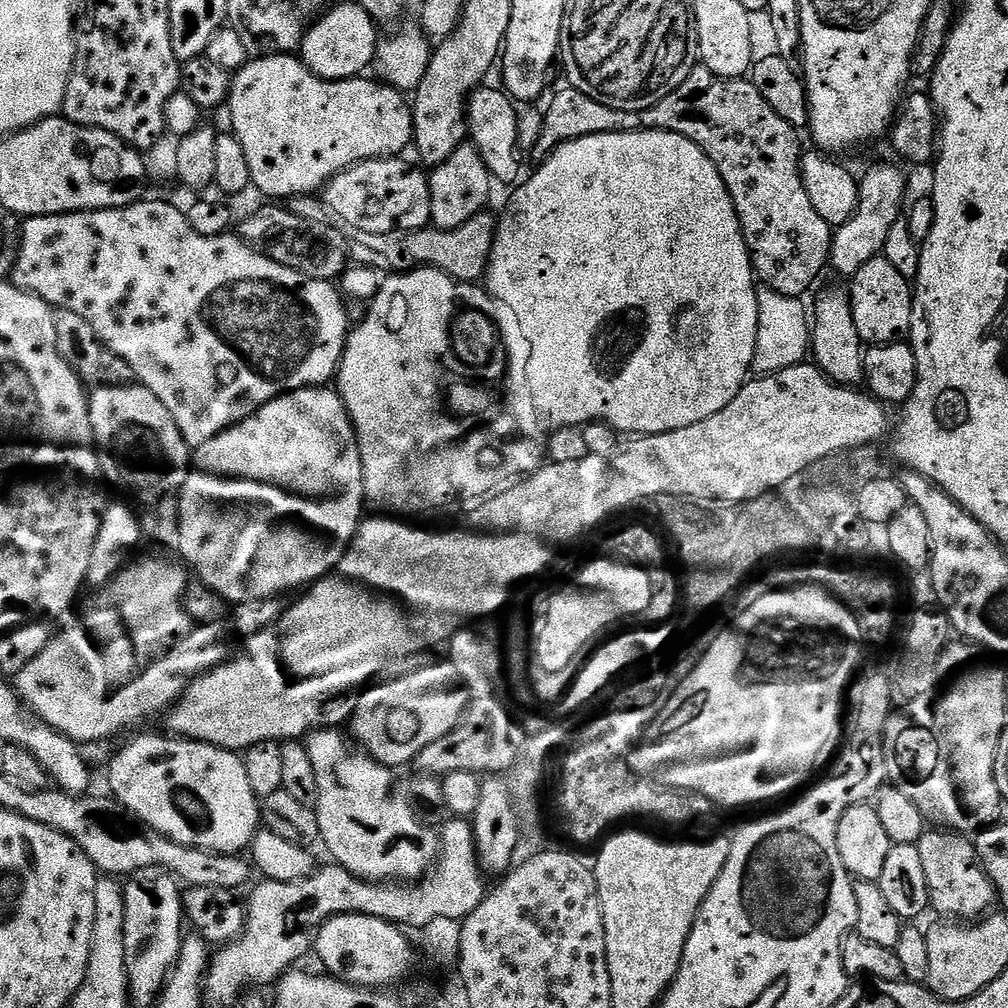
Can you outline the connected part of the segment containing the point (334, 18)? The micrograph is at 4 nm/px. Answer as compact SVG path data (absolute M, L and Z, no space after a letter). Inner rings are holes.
M359 2L333 3L332 7L309 28L298 49L299 59L322 80L351 80L373 67L378 43L378 25Z

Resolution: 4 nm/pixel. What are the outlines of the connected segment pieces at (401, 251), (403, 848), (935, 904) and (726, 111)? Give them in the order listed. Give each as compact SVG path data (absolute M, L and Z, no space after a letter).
M489 211L479 212L474 218L463 224L462 227L455 227L454 230L444 230L435 226L429 226L418 231L388 231L379 232L378 234L366 234L365 231L354 230L353 250L360 252L363 248L371 248L368 256L371 267L377 271L391 272L399 274L401 272L412 271L417 267L431 267L446 272L453 280L460 280L464 283L475 283L476 279L480 279L487 273L490 250L493 248L493 238L496 236L497 219L495 215L490 215Z
M317 730L307 737L306 747L314 774L318 778L318 794L314 811L320 827L320 840L328 847L333 861L363 880L373 882L416 882L431 869L438 855L438 836L433 829L420 824L410 810L403 791L396 788L393 769L373 760L340 730Z
M951 830L936 831L940 832L925 831L919 843L922 867L926 870L926 886L930 886L931 907L934 912L936 908L940 918L955 918L960 922L979 921L985 915L983 912L992 903L997 903L998 897L992 879L984 873L976 856L976 845L967 835Z
M697 66L690 78L686 78L686 82L678 86L678 90L666 94L662 102L641 112L614 110L614 106L602 106L602 102L594 102L590 94L582 94L582 90L571 86L564 86L561 92L554 92L551 93L553 96L548 109L544 108L542 112L540 137L530 151L532 156L537 156L537 161L547 160L559 144L586 138L590 134L645 130L677 132L697 144L710 158L710 162L714 162L718 174L722 174L722 182L726 182L726 190L730 190L734 210L744 231L748 253L752 255L752 267L763 287L773 288L778 294L800 298L805 295L803 292L811 290L812 283L820 276L820 271L829 267L834 230L828 225L826 218L820 217L818 210L814 210L814 205L810 203L810 197L806 194L806 186L800 173L801 133L794 126L790 126L786 118L770 110L766 98L758 94L751 79L727 80L714 74L709 68Z

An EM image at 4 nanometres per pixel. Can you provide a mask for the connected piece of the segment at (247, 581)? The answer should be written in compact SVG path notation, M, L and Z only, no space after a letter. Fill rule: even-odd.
M328 386L300 388L297 392L288 392L264 404L253 416L246 418L241 424L235 424L222 434L210 438L202 447L195 449L194 467L189 471L183 488L178 493L180 500L181 540L179 555L185 565L194 573L195 579L202 581L214 594L218 594L229 605L235 606L250 598L283 597L284 592L292 592L295 588L307 589L309 586L327 576L348 552L352 539L360 528L360 521L365 519L366 501L364 499L364 479L362 478L362 458L356 441L356 431L348 417L346 406L340 393Z

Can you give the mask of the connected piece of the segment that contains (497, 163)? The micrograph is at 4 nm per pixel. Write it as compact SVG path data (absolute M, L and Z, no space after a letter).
M481 86L468 97L468 134L471 143L475 144L478 154L482 154L482 162L486 162L486 170L492 175L497 185L521 183L520 156L522 149L519 144L518 126L521 113L511 96L503 87L488 88Z

